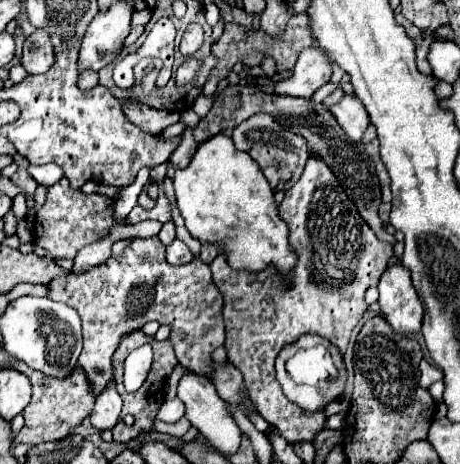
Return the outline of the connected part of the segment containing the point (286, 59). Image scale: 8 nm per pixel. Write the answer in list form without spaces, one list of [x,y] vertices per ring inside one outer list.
[[[301,13],[301,15],[293,15],[293,17],[287,21],[285,31],[283,31],[281,35],[277,35],[277,37],[267,35],[267,33],[261,31],[261,29],[257,29],[257,31],[245,35],[245,27],[241,27],[241,25],[233,25],[233,23],[227,23],[227,25],[225,25],[225,31],[223,31],[223,35],[221,35],[221,39],[211,47],[211,53],[215,55],[217,65],[211,69],[211,75],[209,75],[209,79],[207,79],[205,87],[203,87],[203,95],[207,95],[207,97],[213,95],[213,91],[217,89],[217,83],[229,75],[229,71],[233,69],[233,65],[235,65],[237,61],[245,63],[247,59],[249,59],[249,61],[253,59],[253,61],[261,63],[263,57],[273,57],[273,59],[275,59],[277,73],[283,73],[283,71],[293,69],[293,65],[297,63],[299,53],[301,53],[303,49],[307,49],[307,47],[313,45],[313,39],[311,39],[311,33],[309,33],[307,21],[309,21],[309,19],[307,19],[305,13]]]

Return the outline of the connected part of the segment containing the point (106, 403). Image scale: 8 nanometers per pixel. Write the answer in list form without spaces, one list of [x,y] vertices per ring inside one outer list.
[[[109,385],[97,399],[95,399],[95,409],[91,413],[91,425],[97,431],[109,431],[117,425],[121,413],[121,397],[115,389],[115,385]]]

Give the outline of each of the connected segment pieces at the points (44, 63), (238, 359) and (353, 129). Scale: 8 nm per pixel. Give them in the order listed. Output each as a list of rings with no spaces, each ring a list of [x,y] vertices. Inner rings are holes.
[[[35,29],[23,45],[23,57],[21,57],[21,65],[29,71],[29,73],[47,73],[49,67],[55,61],[55,53],[53,53],[53,45],[51,45],[51,37],[41,31]]]
[[[309,157],[303,175],[285,193],[279,215],[289,225],[289,241],[299,255],[297,267],[285,279],[271,267],[261,273],[233,271],[223,255],[211,263],[211,271],[225,299],[227,359],[243,373],[255,409],[287,443],[313,443],[315,433],[325,429],[325,409],[305,413],[283,395],[275,379],[277,353],[305,333],[319,333],[345,355],[351,331],[367,311],[365,291],[379,283],[393,257],[393,245],[377,239],[355,203],[341,189],[337,177],[317,157]]]
[[[343,95],[343,99],[329,109],[335,115],[337,123],[345,129],[349,139],[359,143],[363,137],[363,131],[369,125],[369,117],[367,117],[367,111],[361,105],[361,101],[355,95]]]

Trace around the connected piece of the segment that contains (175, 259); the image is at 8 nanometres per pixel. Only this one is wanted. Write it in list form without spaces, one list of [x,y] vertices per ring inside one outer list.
[[[175,239],[175,241],[167,247],[167,261],[169,261],[171,265],[185,265],[185,263],[189,263],[191,259],[193,259],[193,255],[191,255],[189,247],[187,247],[183,241]]]

